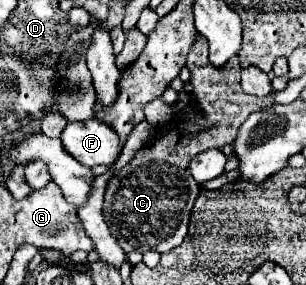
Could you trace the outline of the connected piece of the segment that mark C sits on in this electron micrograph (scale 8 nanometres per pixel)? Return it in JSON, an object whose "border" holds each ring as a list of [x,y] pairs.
{"border":[[[202,34],[196,36],[196,42],[192,44],[192,50],[186,60],[186,68],[190,70],[190,84],[192,84],[192,100],[196,104],[196,114],[192,114],[186,120],[174,120],[164,126],[160,126],[160,134],[146,144],[142,150],[134,154],[134,158],[108,182],[106,188],[106,198],[104,198],[104,220],[116,238],[116,242],[124,248],[124,252],[134,252],[138,250],[140,254],[154,250],[158,254],[166,254],[172,248],[180,246],[188,232],[188,220],[190,212],[194,206],[194,200],[200,192],[198,182],[194,182],[190,174],[190,160],[204,150],[210,148],[224,148],[226,144],[234,144],[240,126],[244,124],[246,116],[260,112],[264,108],[274,106],[274,90],[268,96],[250,96],[240,88],[240,60],[238,56],[230,58],[222,68],[216,68],[208,60],[208,44]]]}

